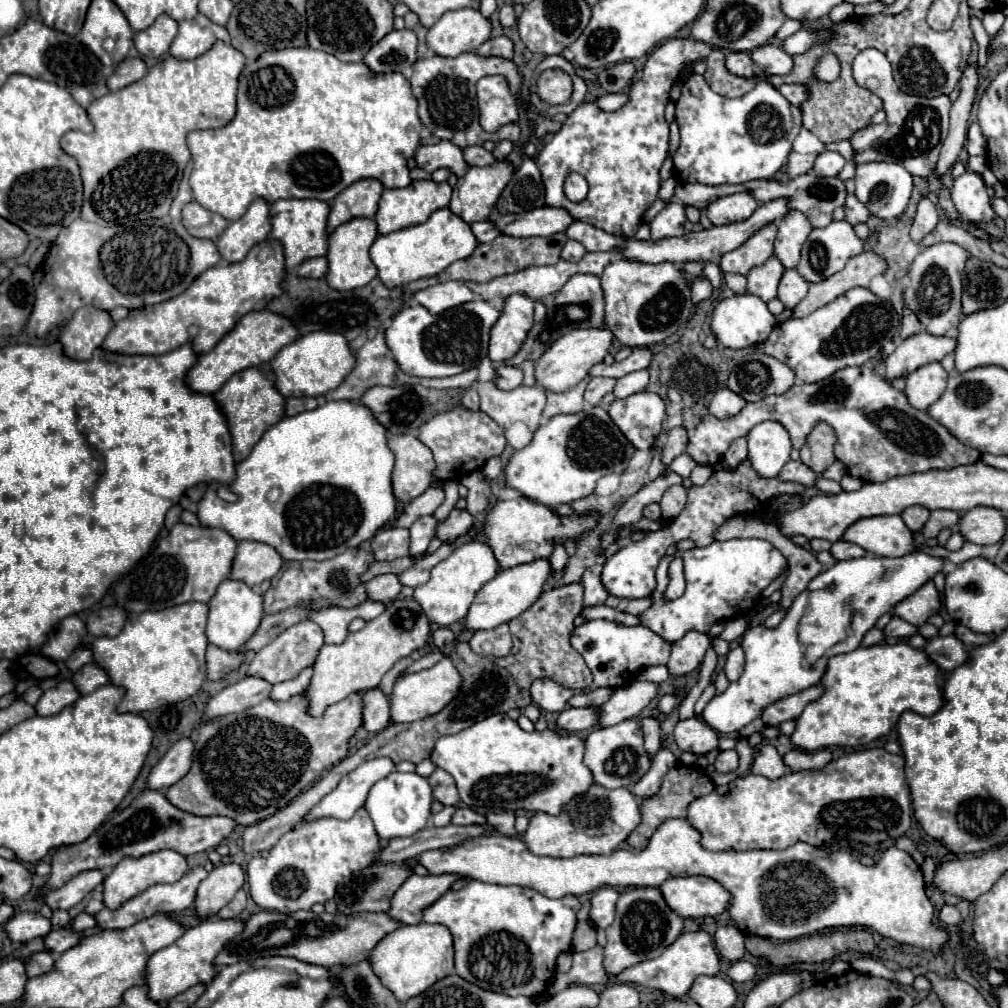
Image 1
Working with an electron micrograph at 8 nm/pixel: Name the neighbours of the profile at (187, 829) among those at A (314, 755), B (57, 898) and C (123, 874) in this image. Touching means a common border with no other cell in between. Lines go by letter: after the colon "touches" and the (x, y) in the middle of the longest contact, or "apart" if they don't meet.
A: touches (198, 814)
B: touches (71, 878)
C: touches (150, 852)

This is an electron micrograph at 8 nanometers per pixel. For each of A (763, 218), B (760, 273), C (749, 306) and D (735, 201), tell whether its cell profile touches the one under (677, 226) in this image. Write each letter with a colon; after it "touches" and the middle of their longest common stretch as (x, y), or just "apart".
A: touches (667, 237)
B: apart
C: apart
D: apart

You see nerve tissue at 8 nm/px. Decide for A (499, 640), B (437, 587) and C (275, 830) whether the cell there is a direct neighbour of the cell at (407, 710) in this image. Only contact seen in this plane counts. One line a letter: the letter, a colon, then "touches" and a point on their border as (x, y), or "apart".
A: apart
B: apart
C: touches (446, 704)

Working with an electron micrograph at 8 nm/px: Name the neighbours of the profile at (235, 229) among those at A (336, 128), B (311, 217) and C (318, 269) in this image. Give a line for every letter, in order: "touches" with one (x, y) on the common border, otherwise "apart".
A: touches (249, 205)
B: touches (269, 220)
C: apart

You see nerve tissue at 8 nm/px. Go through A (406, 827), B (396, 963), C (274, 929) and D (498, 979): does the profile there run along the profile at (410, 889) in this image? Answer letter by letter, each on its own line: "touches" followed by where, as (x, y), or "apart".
A: apart
B: touches (412, 924)
C: touches (395, 918)
D: touches (434, 902)

